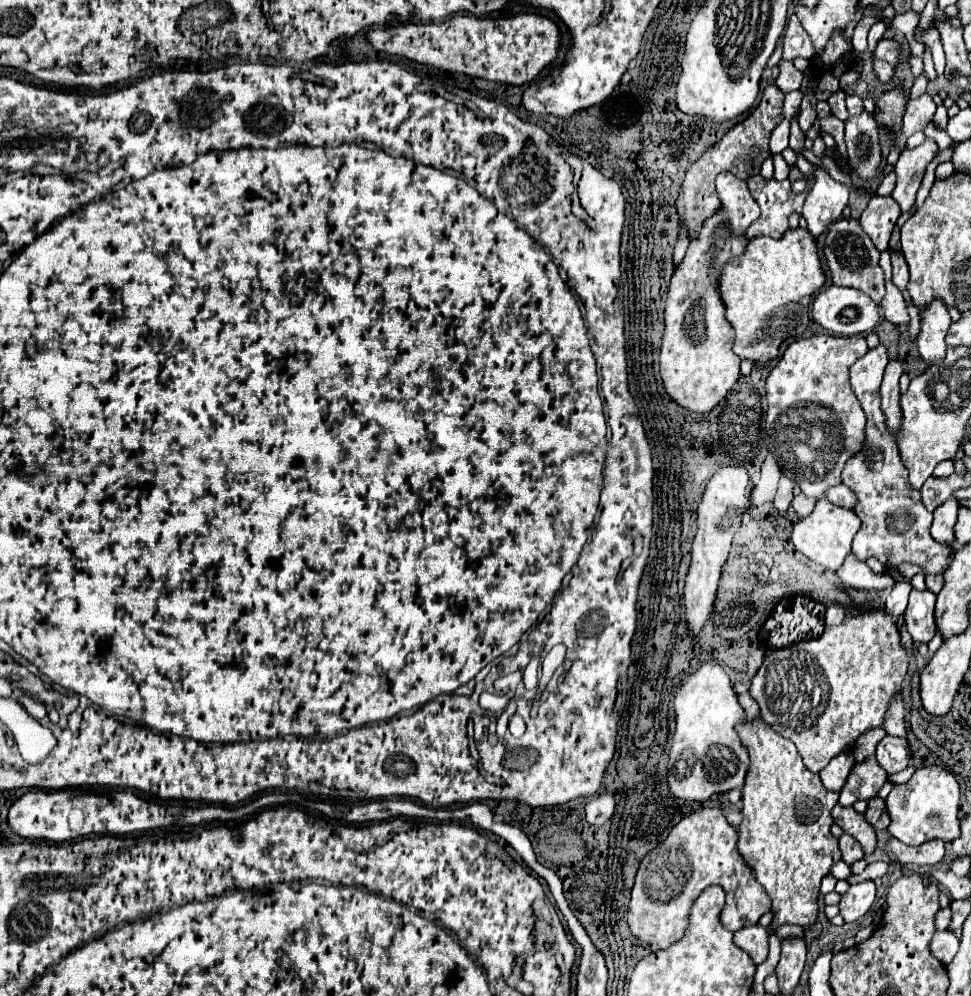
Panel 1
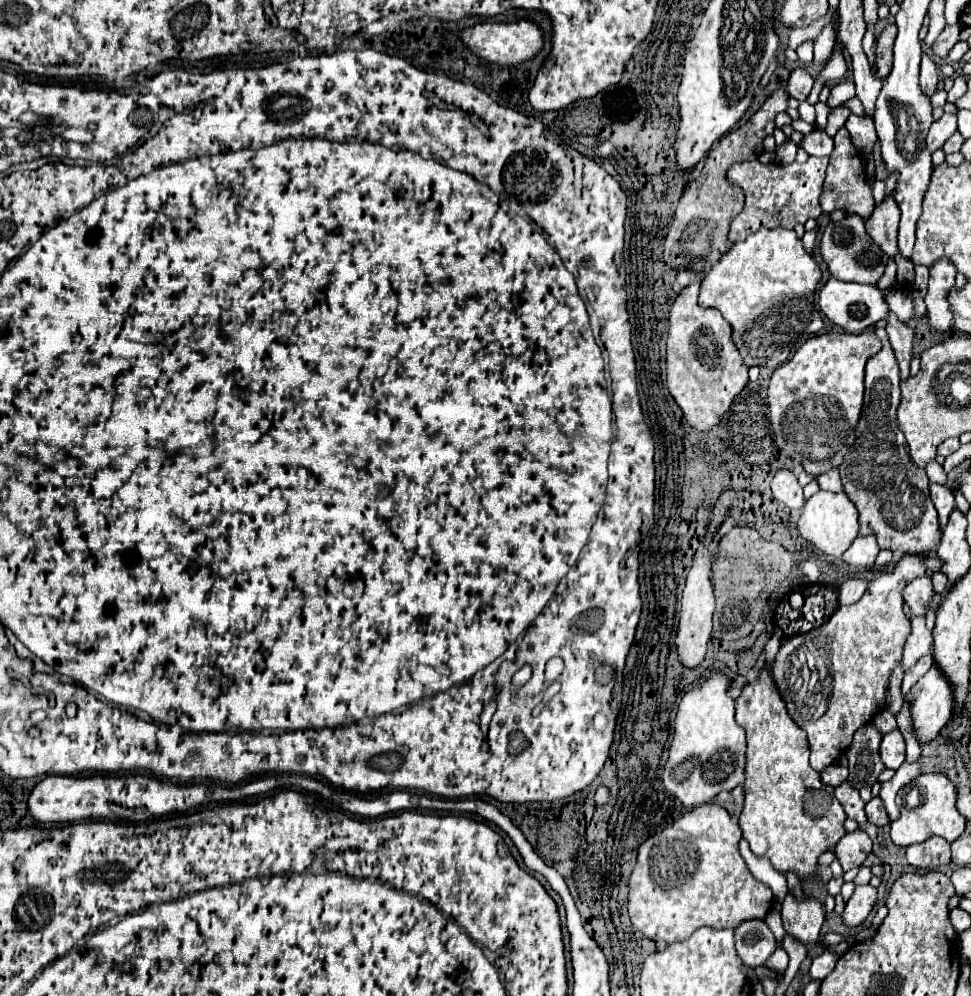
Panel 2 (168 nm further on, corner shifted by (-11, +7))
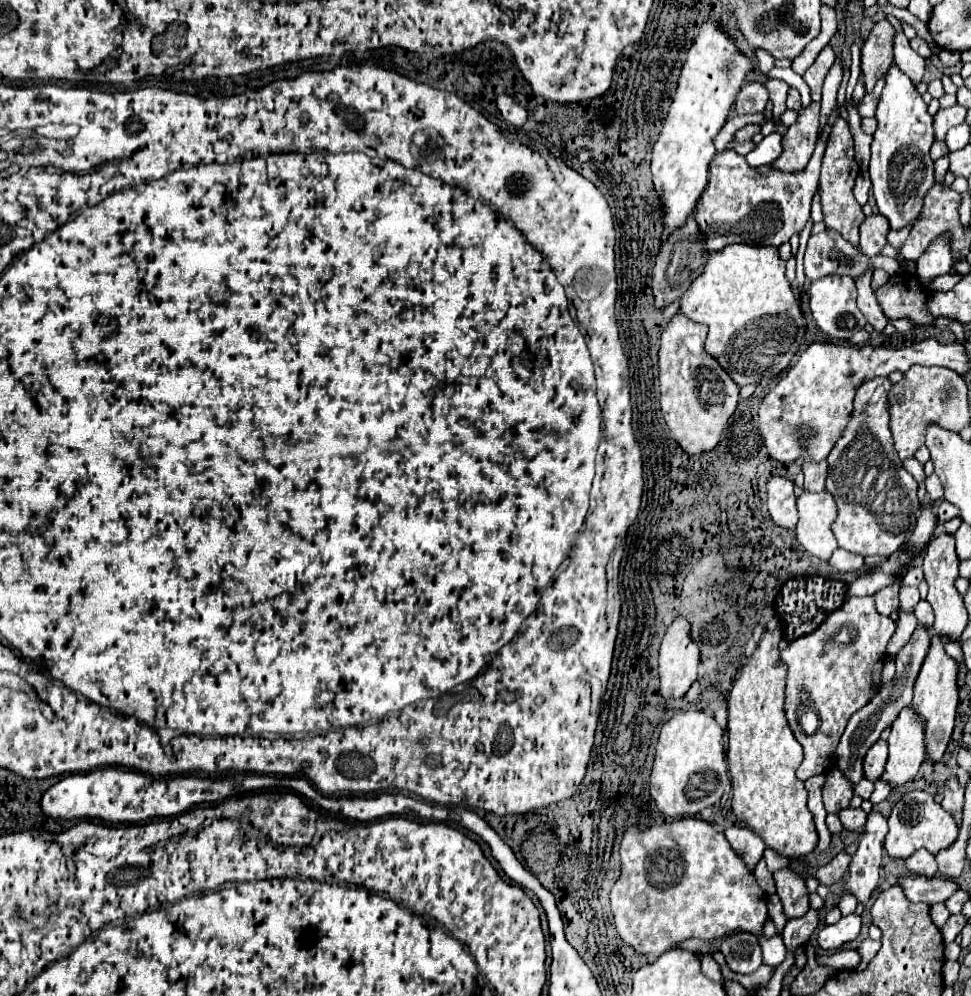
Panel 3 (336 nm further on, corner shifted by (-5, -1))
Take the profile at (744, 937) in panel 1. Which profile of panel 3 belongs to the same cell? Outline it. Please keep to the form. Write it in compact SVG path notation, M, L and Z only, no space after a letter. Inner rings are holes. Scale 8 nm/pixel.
M738 933L726 937L720 945L720 951L734 973L754 973L762 965L762 951L758 939L750 933Z

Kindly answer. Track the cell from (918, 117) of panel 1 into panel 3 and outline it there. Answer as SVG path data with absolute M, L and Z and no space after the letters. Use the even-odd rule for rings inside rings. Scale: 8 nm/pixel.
M896 31L896 35L894 35L894 65L898 65L900 71L912 79L912 83L918 83L924 77L924 69L926 69L924 63L926 61L910 47L908 37L902 31Z

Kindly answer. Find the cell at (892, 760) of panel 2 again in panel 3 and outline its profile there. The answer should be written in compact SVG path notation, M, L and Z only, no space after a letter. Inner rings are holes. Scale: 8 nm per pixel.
M880 739L868 749L868 753L864 757L864 765L862 765L864 767L864 777L868 781L878 781L880 773L884 771L886 759L888 759L888 745L886 745L886 741Z

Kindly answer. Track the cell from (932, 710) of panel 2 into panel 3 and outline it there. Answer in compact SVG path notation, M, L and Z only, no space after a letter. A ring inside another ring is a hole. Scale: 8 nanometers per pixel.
M906 707L900 711L892 725L888 747L890 755L880 779L896 789L910 781L924 761L924 723L914 709Z

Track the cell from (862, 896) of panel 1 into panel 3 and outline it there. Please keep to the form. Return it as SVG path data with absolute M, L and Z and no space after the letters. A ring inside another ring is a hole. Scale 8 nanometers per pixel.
M852 913L848 917L842 917L838 923L824 927L818 933L818 945L824 951L840 949L842 945L854 941L858 937L858 933L860 933L860 917L856 913Z

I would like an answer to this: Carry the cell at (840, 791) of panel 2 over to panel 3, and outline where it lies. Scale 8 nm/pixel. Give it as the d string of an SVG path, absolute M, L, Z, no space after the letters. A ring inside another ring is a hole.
M838 767L826 773L826 781L822 787L822 799L828 813L838 813L840 809L846 809L852 799L852 783L840 773Z

